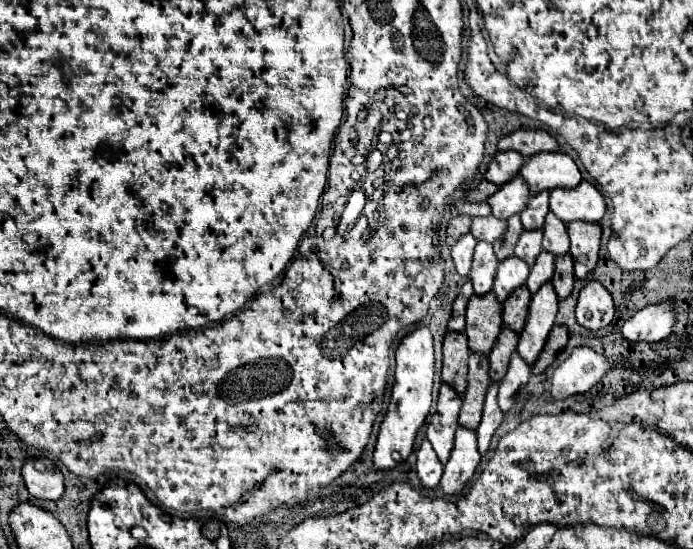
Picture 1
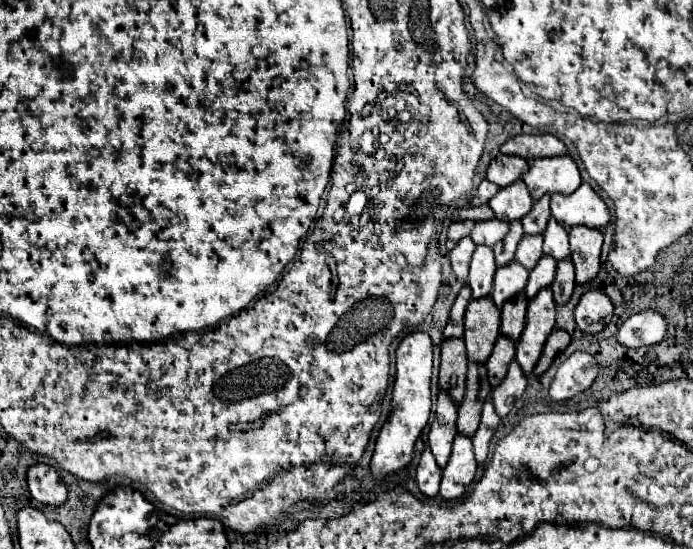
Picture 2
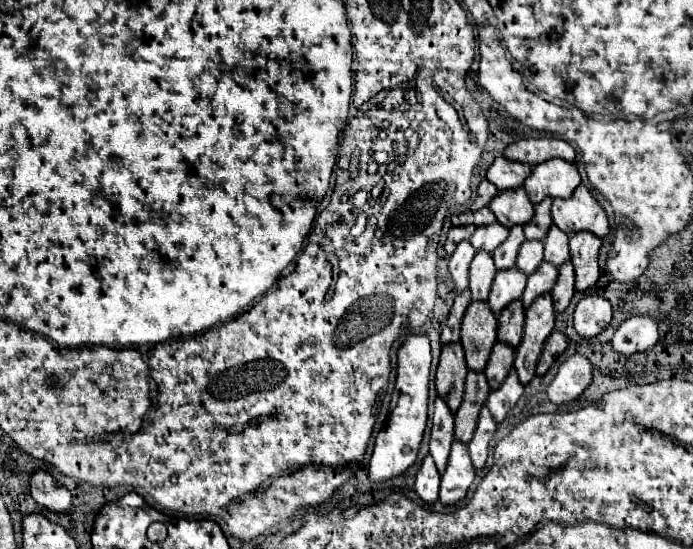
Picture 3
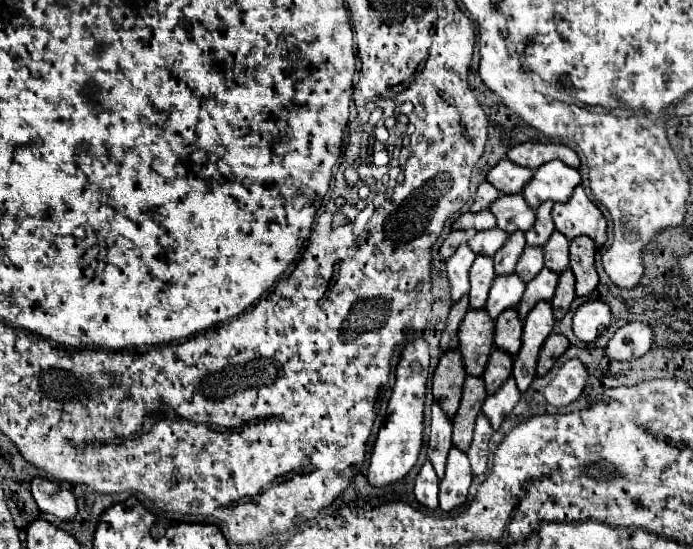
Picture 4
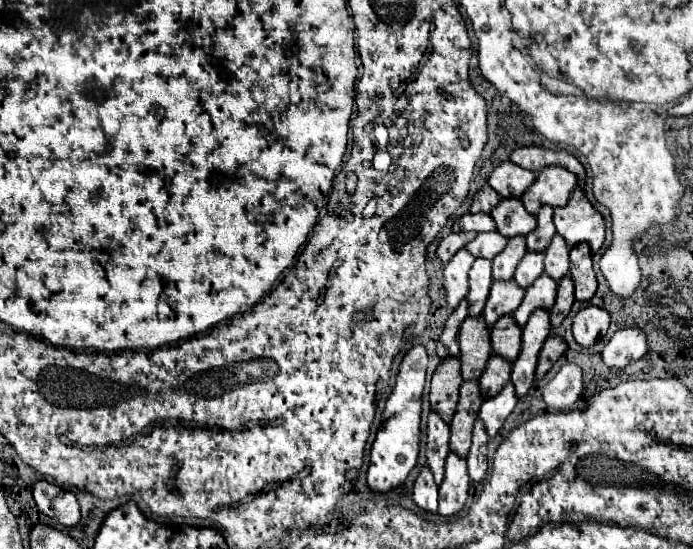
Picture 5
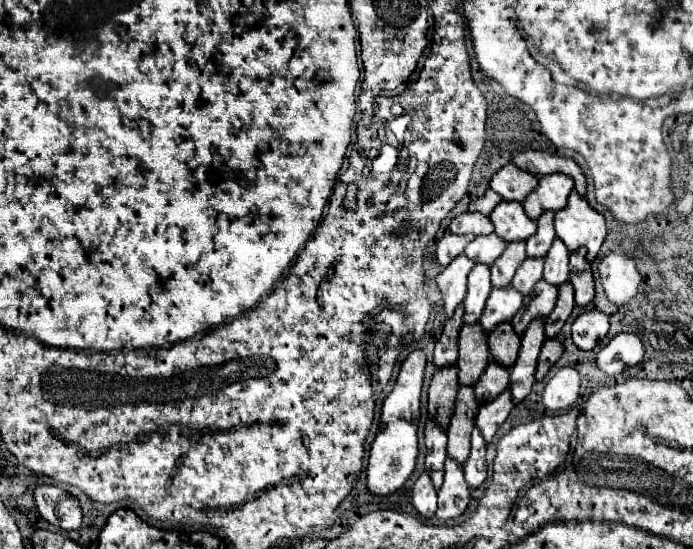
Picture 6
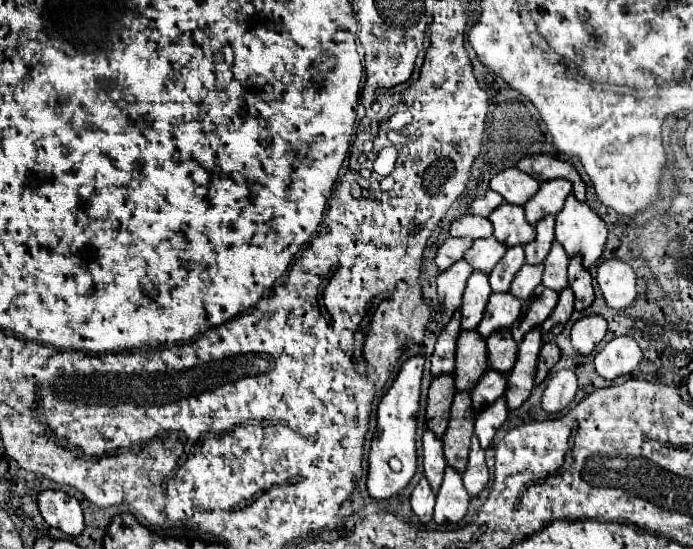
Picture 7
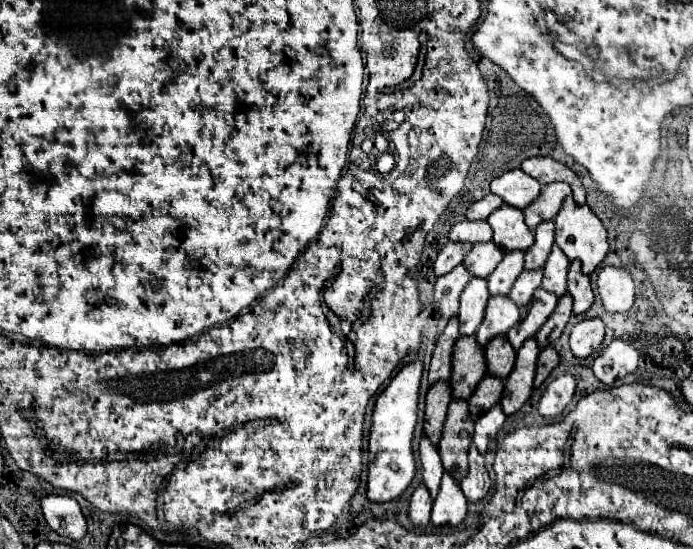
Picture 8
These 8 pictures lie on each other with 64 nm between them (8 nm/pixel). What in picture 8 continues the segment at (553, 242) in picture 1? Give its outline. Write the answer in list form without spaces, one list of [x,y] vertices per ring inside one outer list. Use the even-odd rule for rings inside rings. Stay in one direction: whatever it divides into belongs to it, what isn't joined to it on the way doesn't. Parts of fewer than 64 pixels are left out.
[[[552,248],[552,254],[546,260],[544,270],[544,280],[542,280],[542,288],[546,292],[556,294],[558,298],[562,298],[566,294],[566,274],[568,274],[568,266],[570,260],[564,256],[564,252],[560,252],[560,248]]]

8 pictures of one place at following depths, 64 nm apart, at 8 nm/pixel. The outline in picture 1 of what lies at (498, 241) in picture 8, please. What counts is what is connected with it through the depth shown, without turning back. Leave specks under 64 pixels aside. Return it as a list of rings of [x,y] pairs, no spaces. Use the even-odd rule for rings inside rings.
[[[518,174],[508,184],[500,186],[500,190],[488,198],[488,204],[492,208],[492,216],[508,220],[514,214],[522,214],[522,210],[528,206],[528,200],[530,200],[530,190],[524,178]]]

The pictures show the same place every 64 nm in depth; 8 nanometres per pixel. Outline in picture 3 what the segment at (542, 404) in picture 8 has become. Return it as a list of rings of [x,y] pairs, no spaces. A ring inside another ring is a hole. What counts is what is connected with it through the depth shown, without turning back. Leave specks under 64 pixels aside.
[[[574,354],[558,370],[556,378],[548,386],[548,398],[554,404],[566,404],[576,400],[592,380],[592,366],[588,358]]]

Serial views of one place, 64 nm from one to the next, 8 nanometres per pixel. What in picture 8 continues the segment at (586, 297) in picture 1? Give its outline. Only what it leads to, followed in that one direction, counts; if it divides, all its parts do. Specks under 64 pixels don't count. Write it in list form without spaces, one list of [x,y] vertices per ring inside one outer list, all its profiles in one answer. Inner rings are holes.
[[[582,320],[572,328],[570,334],[570,348],[576,358],[592,356],[604,338],[604,324],[602,320]]]

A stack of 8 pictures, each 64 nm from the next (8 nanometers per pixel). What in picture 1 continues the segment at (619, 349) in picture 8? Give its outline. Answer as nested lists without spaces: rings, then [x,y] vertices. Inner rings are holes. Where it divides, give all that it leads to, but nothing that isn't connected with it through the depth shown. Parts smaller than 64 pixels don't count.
[[[652,304],[636,312],[630,320],[624,322],[622,326],[622,336],[630,344],[636,342],[660,342],[670,336],[674,324],[674,314],[672,314],[672,304]]]

